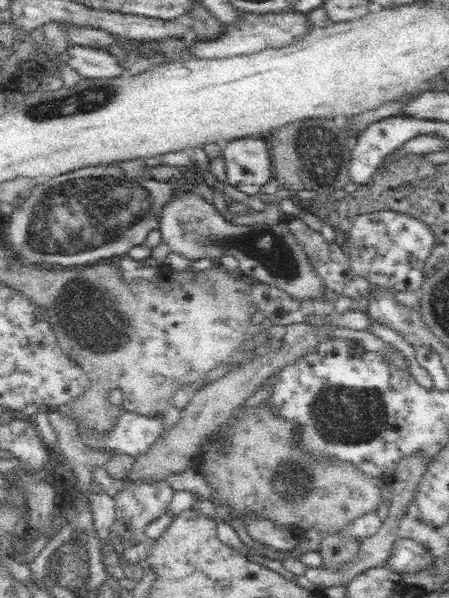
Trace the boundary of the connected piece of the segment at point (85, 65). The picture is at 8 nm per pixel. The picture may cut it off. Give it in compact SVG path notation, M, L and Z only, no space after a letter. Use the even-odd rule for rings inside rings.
M74 45L68 53L67 61L80 75L90 78L114 78L125 73L118 57L106 50Z

